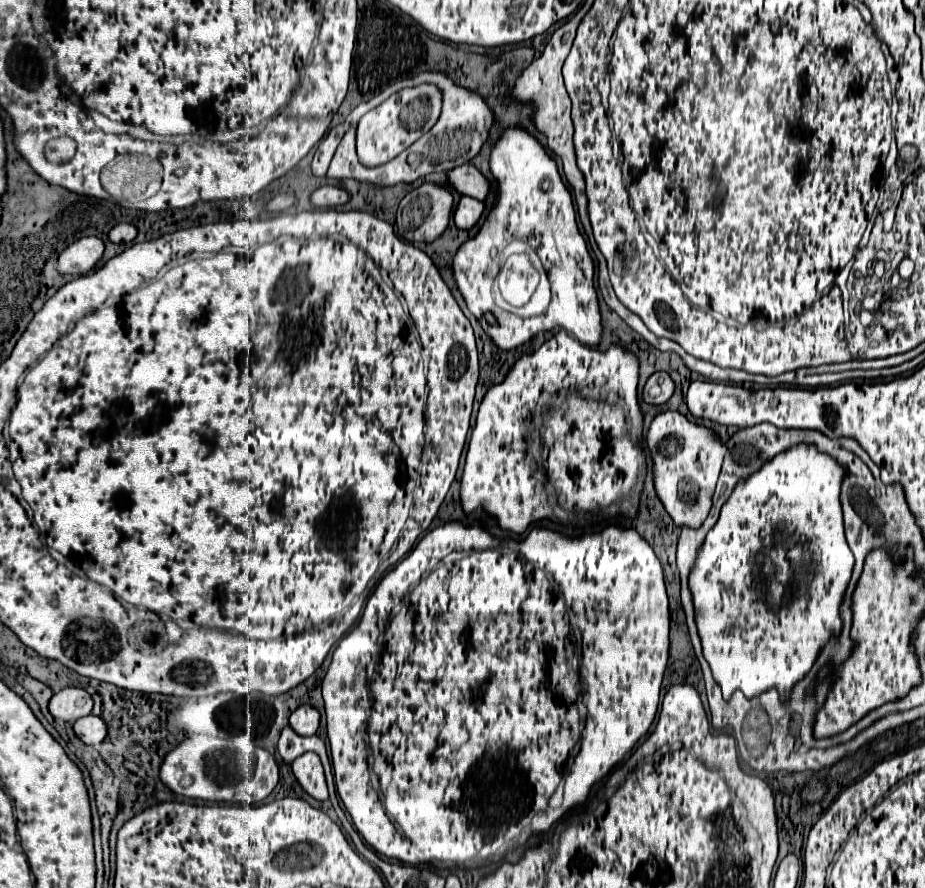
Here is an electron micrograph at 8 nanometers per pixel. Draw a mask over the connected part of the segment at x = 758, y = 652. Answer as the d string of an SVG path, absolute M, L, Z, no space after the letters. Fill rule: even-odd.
M796 445L796 447L792 447L792 449L788 449L788 451L780 453L780 455L776 455L772 461L764 463L764 467L762 467L758 473L754 473L752 477L740 481L740 483L736 485L734 493L730 495L730 499L724 503L718 523L708 531L706 541L704 541L700 553L698 553L698 561L696 561L694 569L692 569L692 573L690 573L690 591L692 591L692 595L694 595L696 625L698 625L698 633L700 633L700 639L702 639L704 657L706 657L706 661L710 663L710 669L712 669L712 675L714 675L716 683L722 687L724 699L730 699L732 691L736 691L736 689L740 689L748 699L752 699L752 697L758 697L760 693L764 693L764 691L768 691L768 689L772 689L772 687L776 687L778 693L786 699L786 697L790 695L790 689L794 687L794 683L800 681L800 679L810 671L810 667L814 665L814 661L816 661L816 657L818 657L818 653L820 653L820 649L822 649L822 645L828 643L830 635L838 635L838 633L840 633L842 621L840 621L838 609L840 609L840 603L842 603L842 595L844 595L844 591L846 591L846 587L848 587L850 575L852 575L852 565L854 565L854 557L852 557L852 551L848 549L848 543L846 543L846 537L844 537L844 525L842 525L842 505L840 505L840 483L842 483L842 477L844 477L844 469L842 469L830 455L820 453L816 447ZM784 533L786 533L786 537L788 537L788 539L786 539L786 545L788 545L788 547L802 545L804 549L810 551L810 561L808 561L810 581L808 581L806 585L802 585L800 589L794 589L794 593L792 593L792 597L790 597L790 603L788 603L788 599L786 599L788 585L800 583L800 581L806 577L806 573L804 573L806 567L804 567L804 563L802 563L802 549L800 549L800 547L794 547L794 549L788 551L782 543L776 543L774 547L770 547L770 549L764 553L762 571L760 571L760 563L758 563L758 569L756 569L756 559L758 559L760 551L764 551L768 545L772 545L774 539L776 539L776 535L778 535L778 537L780 537L780 535L784 537Z

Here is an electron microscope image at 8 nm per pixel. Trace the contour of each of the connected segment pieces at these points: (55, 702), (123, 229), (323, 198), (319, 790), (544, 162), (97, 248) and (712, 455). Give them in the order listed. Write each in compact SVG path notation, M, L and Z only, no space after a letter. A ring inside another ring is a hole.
M66 687L62 691L58 691L52 701L50 701L50 713L54 715L54 719L62 719L62 721L70 721L74 723L80 717L86 717L92 713L92 697L88 695L88 691L80 689L80 687Z
M120 223L110 231L110 241L112 243L132 243L138 235L138 229L130 223Z
M324 185L312 193L312 203L316 207L334 207L334 205L344 205L348 201L350 201L350 193L334 185Z
M312 751L300 755L298 759L292 761L292 771L294 777L298 779L298 783L302 785L302 789L312 795L318 801L326 801L328 799L328 787L326 787L326 777L324 777L324 769L320 763L320 757Z
M510 127L504 129L500 143L492 149L490 169L498 179L498 203L478 235L468 239L454 257L454 279L466 299L468 309L478 317L486 335L490 335L500 349L514 349L530 341L536 333L550 331L554 327L562 327L582 343L596 347L600 343L602 325L594 289L594 263L576 225L572 195L562 183L556 163L528 131ZM546 179L552 183L548 191L542 189L542 181ZM528 247L540 255L542 265L546 267L552 285L552 303L544 317L518 319L516 315L498 309L490 287L500 271L502 249L505 263L511 255L528 253Z
M82 237L66 247L58 257L58 271L64 275L84 275L92 271L104 253L104 241L98 237Z
M664 411L654 417L646 447L654 459L656 493L676 527L700 527L712 507L712 491L726 455L726 445L720 441L720 435L700 423L688 421L688 417L676 411Z

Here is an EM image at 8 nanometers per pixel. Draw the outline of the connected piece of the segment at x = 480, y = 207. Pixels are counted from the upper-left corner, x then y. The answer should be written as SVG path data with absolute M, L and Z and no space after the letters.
M462 197L456 211L454 211L454 221L460 229L470 231L478 223L482 213L484 213L484 203L482 201L476 201L472 197Z

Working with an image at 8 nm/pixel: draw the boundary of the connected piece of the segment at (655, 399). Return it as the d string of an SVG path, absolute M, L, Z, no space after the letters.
M660 371L660 373L654 373L648 381L646 381L646 387L644 387L644 395L642 399L646 403L654 403L654 405L662 405L666 403L674 393L674 381L670 379L668 373Z

